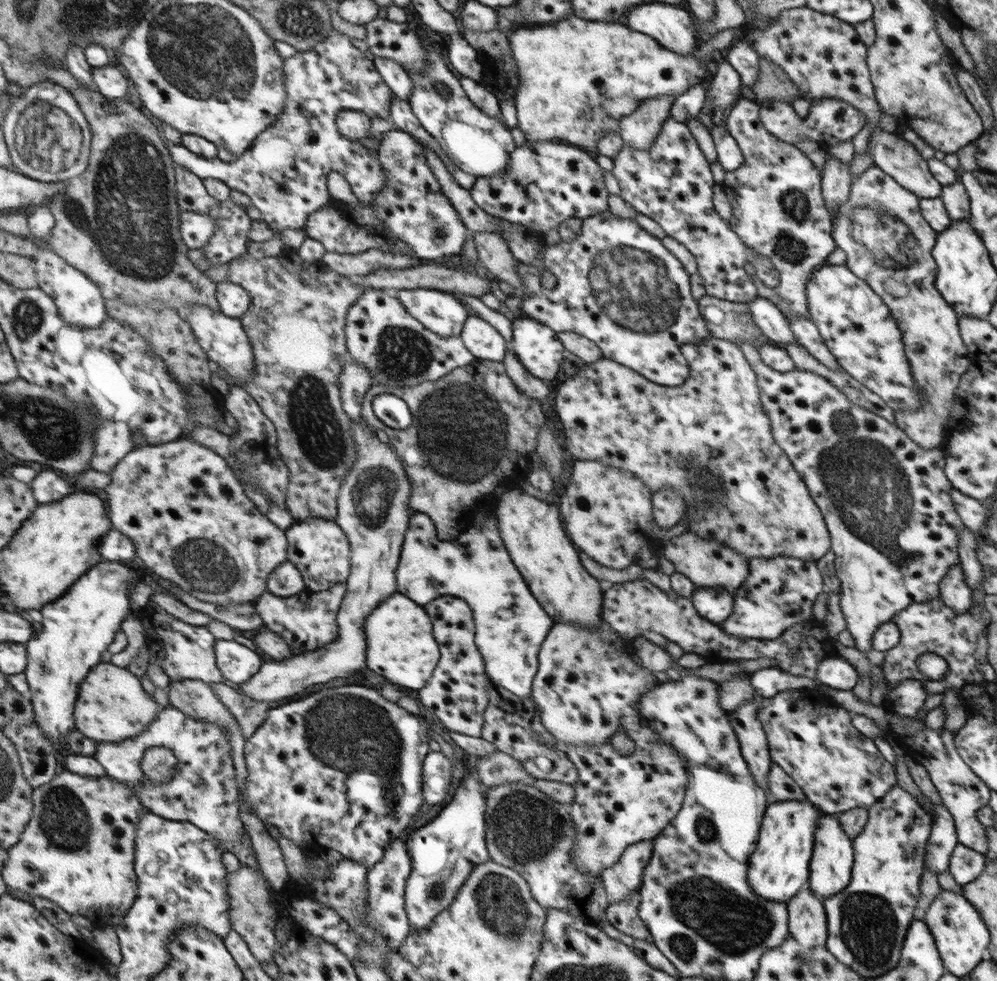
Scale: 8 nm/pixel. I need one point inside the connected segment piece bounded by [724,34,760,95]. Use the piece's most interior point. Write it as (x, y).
(741, 56)

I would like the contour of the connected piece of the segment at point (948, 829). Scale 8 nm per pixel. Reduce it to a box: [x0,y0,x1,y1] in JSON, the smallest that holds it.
[927,804,959,874]

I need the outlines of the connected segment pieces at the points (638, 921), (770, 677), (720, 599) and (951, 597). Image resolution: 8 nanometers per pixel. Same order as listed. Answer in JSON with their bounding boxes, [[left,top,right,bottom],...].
[[606,890,653,942],[750,667,816,698],[691,587,734,625],[940,563,973,611]]

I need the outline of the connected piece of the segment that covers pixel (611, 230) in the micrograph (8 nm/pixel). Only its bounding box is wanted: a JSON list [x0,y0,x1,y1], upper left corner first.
[516,210,712,387]

